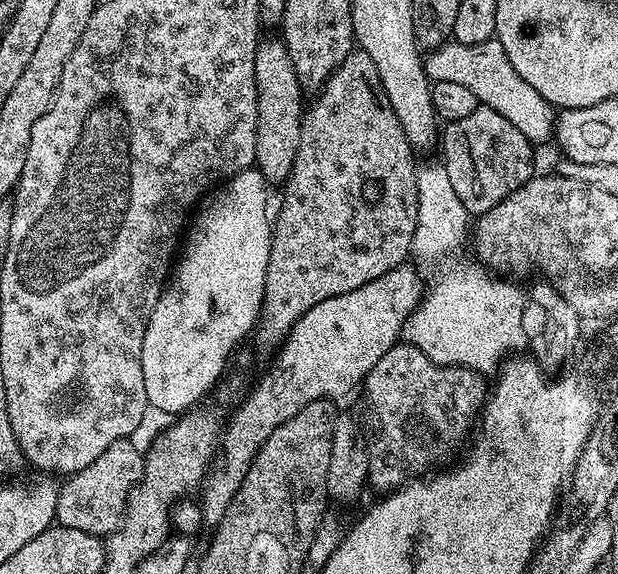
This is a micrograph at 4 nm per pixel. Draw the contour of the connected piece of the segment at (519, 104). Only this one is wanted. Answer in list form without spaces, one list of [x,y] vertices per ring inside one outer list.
[[[447,40],[441,46],[431,49],[424,58],[426,75],[431,83],[440,80],[452,80],[455,84],[464,84],[471,92],[476,92],[479,103],[504,116],[511,121],[532,144],[551,141],[554,138],[554,123],[556,108],[544,96],[512,68],[504,48],[497,40],[481,42],[480,44],[460,44]]]

